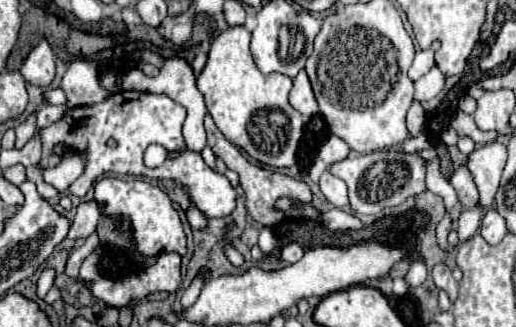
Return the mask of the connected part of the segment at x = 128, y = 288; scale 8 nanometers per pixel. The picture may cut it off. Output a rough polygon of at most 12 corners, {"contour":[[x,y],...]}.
{"contour":[[181,257],[157,261],[121,279],[93,281],[93,295],[125,307],[155,291],[175,291]]}

